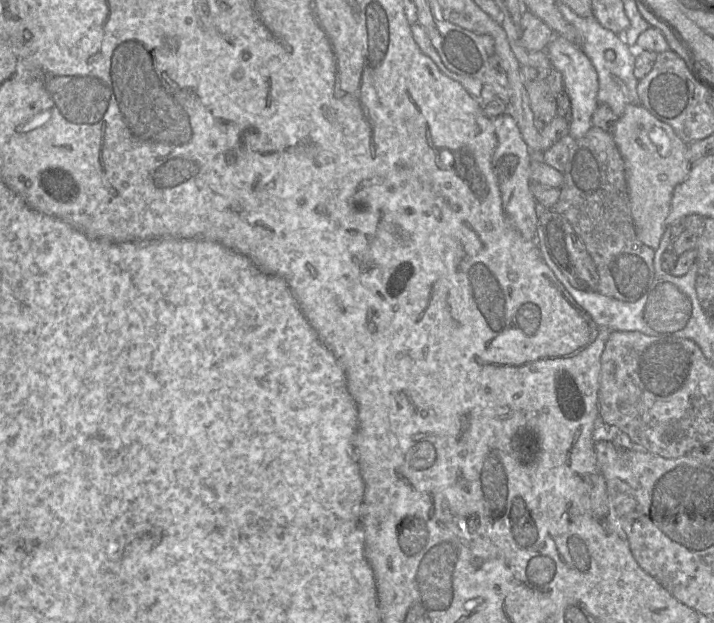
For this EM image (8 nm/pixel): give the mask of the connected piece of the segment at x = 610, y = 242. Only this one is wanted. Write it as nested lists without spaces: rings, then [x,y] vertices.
[[[592,126],[583,137],[576,140],[570,140],[569,158],[563,171],[563,184],[560,188],[560,196],[558,201],[551,208],[547,209],[550,209],[566,218],[577,236],[585,245],[586,250],[590,254],[597,269],[599,277],[597,292],[599,294],[624,302],[635,302],[648,290],[654,279],[653,259],[655,250],[643,244],[636,236],[625,177],[625,162],[611,133],[604,131],[599,127]]]

